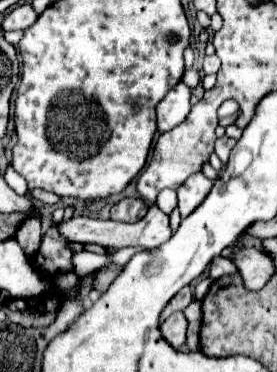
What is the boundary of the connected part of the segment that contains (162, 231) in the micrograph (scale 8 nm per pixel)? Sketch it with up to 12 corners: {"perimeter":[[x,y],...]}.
{"perimeter":[[152,205],[136,223],[72,217],[68,241],[108,249],[156,249],[172,237],[168,215]]}

